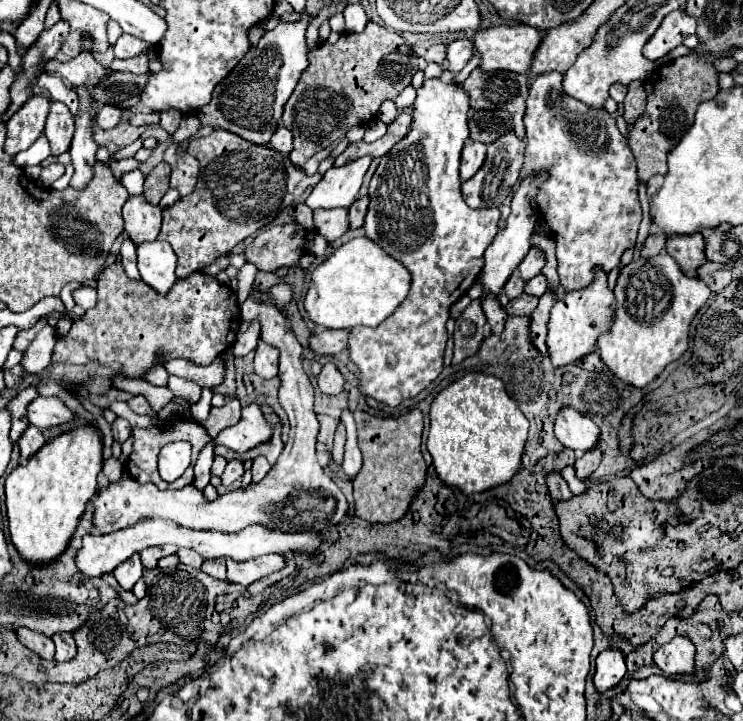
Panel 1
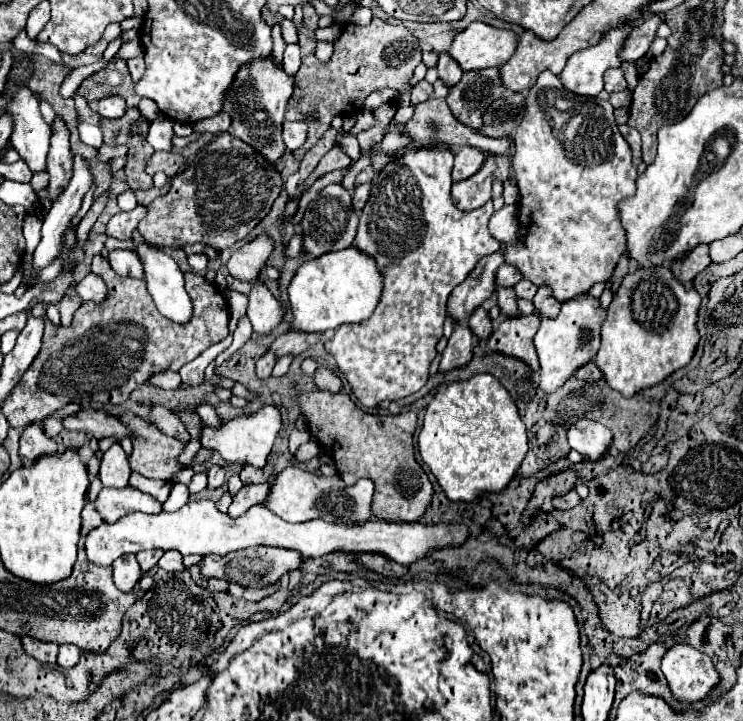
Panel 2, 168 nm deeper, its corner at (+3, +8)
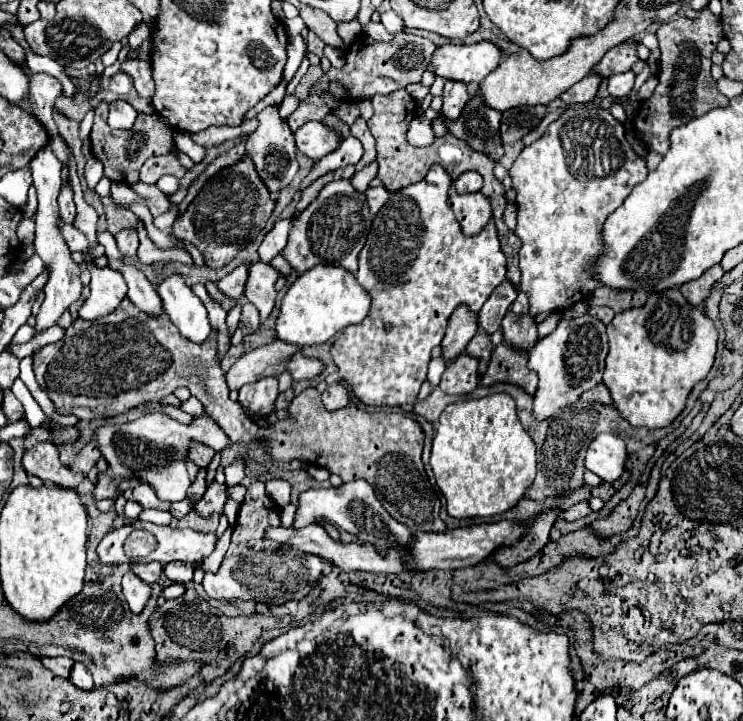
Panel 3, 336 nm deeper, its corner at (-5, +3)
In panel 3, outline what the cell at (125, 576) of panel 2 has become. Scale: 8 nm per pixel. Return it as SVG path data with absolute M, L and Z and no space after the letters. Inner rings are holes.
M129 570L123 576L123 594L127 598L127 604L129 604L131 612L139 614L143 610L143 606L147 604L147 600L149 600L151 586L149 584L143 584L143 580L137 578L137 574L133 574Z

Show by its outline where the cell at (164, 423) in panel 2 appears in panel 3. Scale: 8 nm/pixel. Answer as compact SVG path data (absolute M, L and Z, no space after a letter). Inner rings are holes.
M193 442L193 444L189 446L189 458L191 458L191 462L197 464L197 466L203 466L203 468L205 468L205 466L211 462L213 456L215 456L215 450L209 448L207 444Z

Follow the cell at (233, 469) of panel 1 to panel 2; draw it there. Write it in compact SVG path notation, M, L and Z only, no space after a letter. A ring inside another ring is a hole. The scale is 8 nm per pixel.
M213 465L211 469L209 469L209 489L215 489L215 487L221 487L223 483L225 483L225 471L221 469L221 467L217 467L217 465Z

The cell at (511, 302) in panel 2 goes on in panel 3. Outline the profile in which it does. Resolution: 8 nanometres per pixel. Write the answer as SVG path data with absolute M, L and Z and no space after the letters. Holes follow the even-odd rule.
M511 314L503 318L503 340L515 344L517 348L529 350L537 340L537 322L533 320L531 314Z

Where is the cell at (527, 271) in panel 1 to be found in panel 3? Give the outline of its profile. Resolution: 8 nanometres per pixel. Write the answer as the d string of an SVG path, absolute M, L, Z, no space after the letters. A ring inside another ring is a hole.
M505 280L503 284L499 284L495 288L495 292L489 296L489 300L483 304L481 312L479 312L479 326L487 332L493 334L495 330L501 328L501 320L507 314L507 310L511 308L511 304L515 302L519 290L517 286L513 286L513 282Z

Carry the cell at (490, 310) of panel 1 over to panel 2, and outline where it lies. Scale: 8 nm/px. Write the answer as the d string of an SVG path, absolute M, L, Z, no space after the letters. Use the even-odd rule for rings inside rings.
M479 307L479 309L473 311L473 315L471 315L469 321L467 321L467 327L473 331L473 335L479 337L479 341L489 339L491 331L493 331L493 325L491 325L491 319L489 319L489 313L487 313L483 307Z

